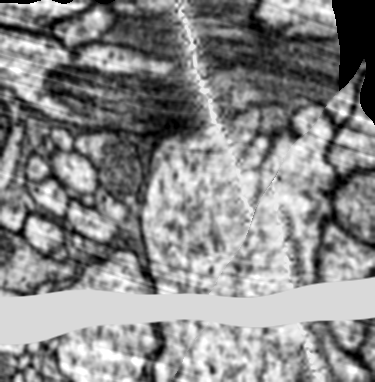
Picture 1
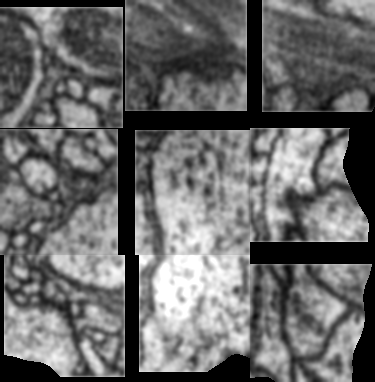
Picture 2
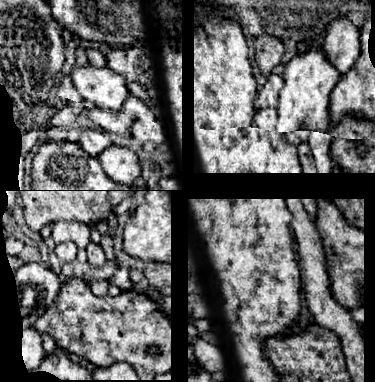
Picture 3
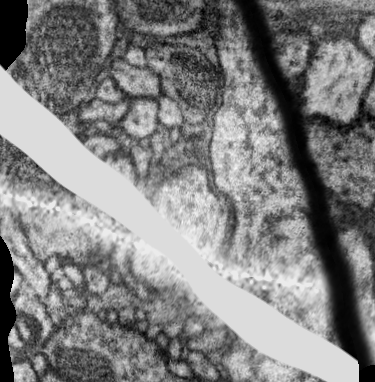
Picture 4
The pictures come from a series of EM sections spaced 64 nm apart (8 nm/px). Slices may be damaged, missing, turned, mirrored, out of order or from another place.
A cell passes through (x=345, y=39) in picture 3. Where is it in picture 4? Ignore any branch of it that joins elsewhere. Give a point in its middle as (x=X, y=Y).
(x=372, y=36)

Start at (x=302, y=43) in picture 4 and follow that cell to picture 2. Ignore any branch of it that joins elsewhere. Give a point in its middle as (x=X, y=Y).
(x=283, y=103)

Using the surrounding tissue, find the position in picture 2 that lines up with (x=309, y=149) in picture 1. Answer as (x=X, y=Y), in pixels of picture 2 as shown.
(x=294, y=168)

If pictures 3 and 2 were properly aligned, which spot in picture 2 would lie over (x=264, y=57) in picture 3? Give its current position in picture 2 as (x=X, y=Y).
(x=282, y=99)

